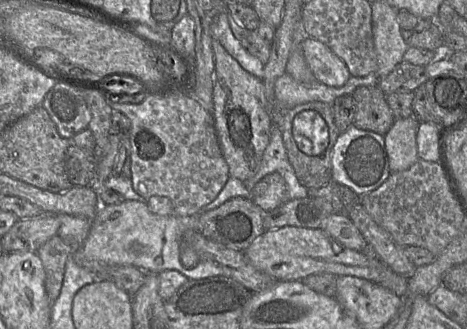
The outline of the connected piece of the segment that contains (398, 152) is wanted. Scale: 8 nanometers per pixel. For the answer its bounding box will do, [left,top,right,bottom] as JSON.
[385,115,420,173]

